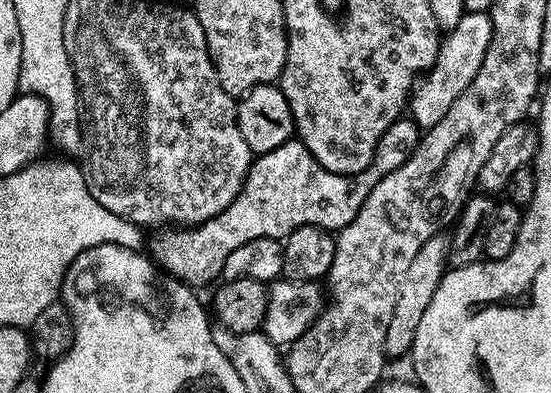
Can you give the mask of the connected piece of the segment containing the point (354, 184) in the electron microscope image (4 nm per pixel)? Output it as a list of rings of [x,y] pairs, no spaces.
[[[412,118],[395,121],[387,126],[383,138],[379,138],[369,165],[354,176],[340,176],[327,170],[309,153],[303,141],[291,139],[283,146],[275,146],[275,150],[260,153],[254,159],[231,206],[188,230],[154,231],[157,233],[150,235],[147,240],[148,251],[152,259],[173,279],[181,281],[182,285],[212,285],[222,279],[221,271],[229,255],[239,250],[239,246],[255,242],[255,238],[284,241],[285,237],[299,230],[299,226],[308,224],[330,230],[346,228],[355,214],[359,214],[363,202],[367,202],[367,194],[375,190],[379,181],[391,174],[391,170],[399,170],[399,166],[407,162],[422,135],[422,129]]]

